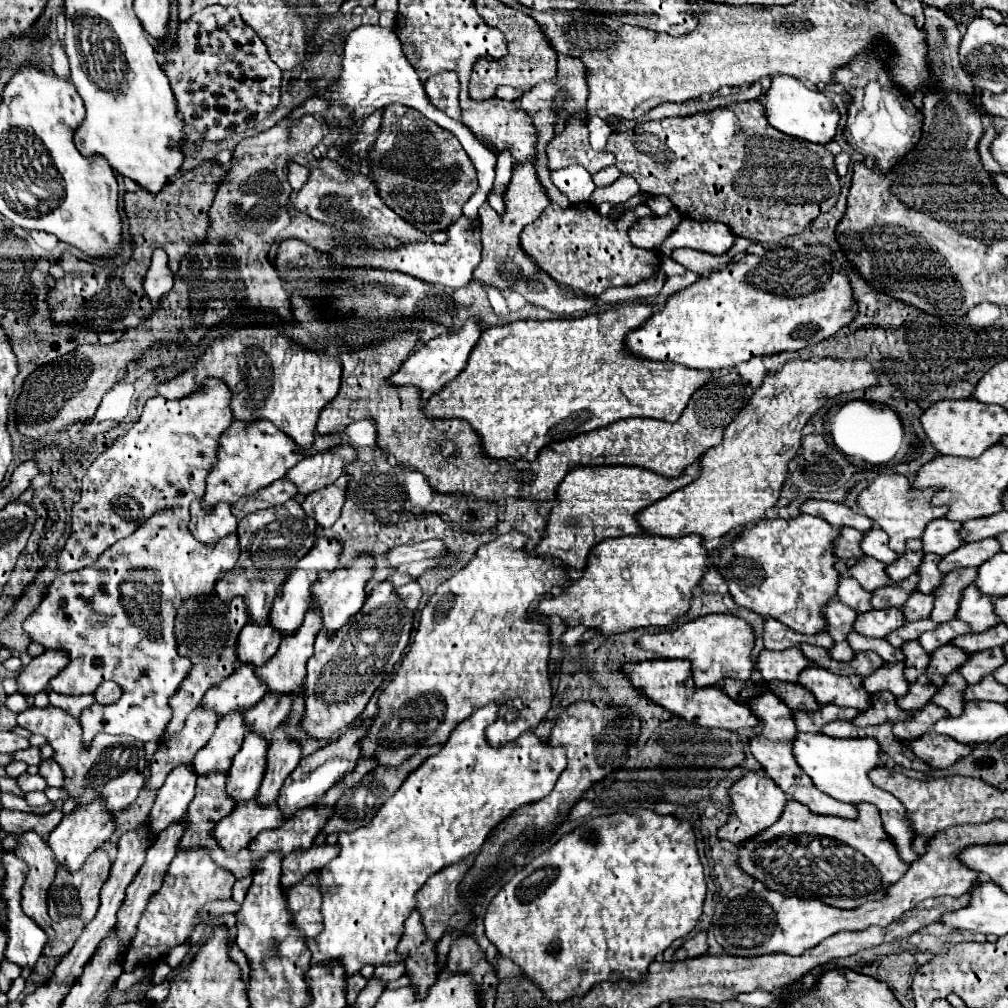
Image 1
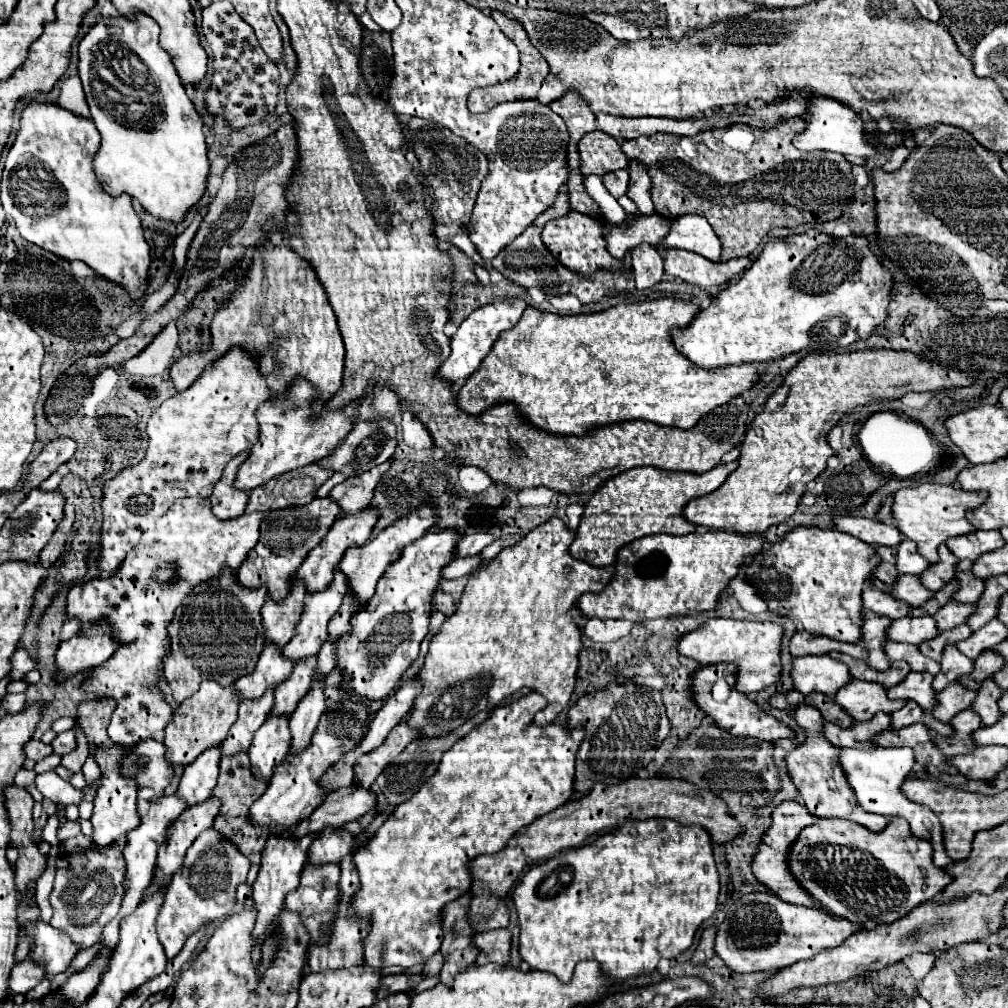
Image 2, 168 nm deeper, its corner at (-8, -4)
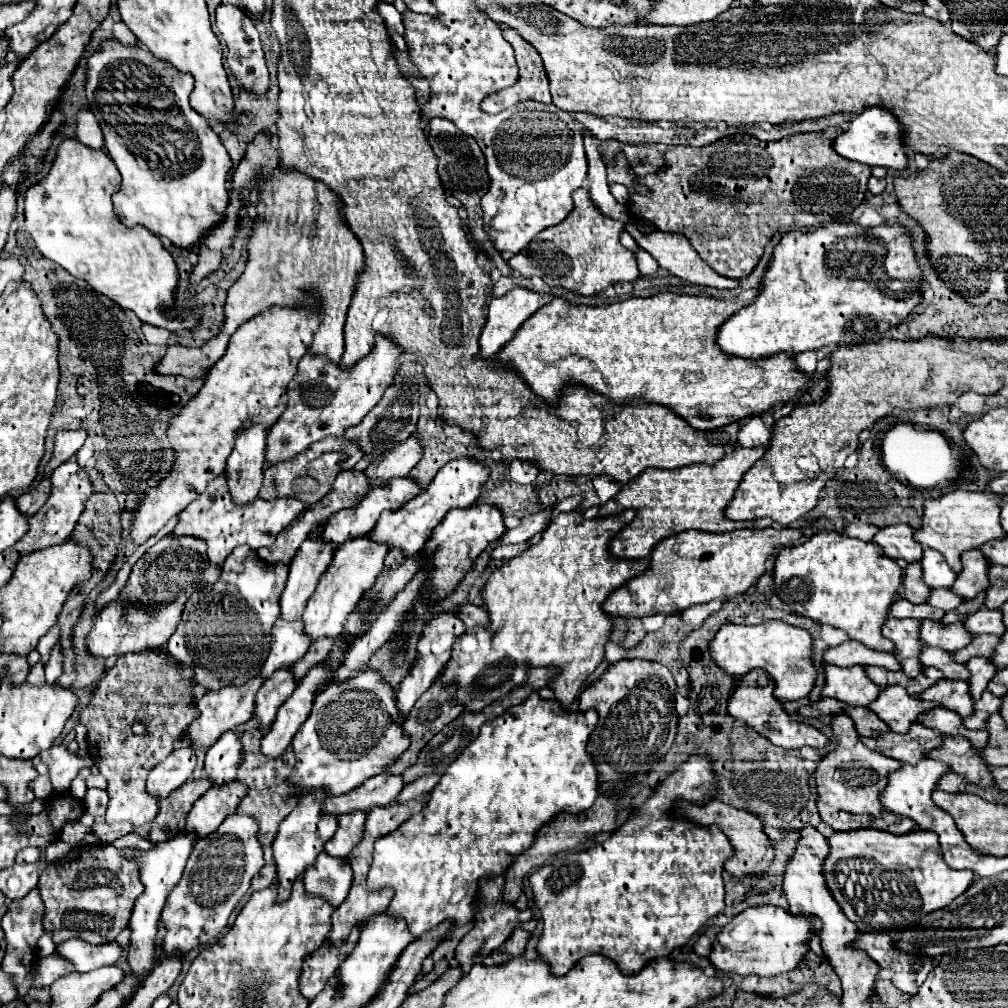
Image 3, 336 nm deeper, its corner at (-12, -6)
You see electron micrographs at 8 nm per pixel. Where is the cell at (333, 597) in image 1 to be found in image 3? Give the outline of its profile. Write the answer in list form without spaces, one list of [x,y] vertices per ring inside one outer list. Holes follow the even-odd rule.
[[[460,457],[456,461],[450,461],[448,465],[442,467],[442,471],[438,471],[434,481],[420,495],[404,503],[400,509],[384,511],[384,515],[380,515],[380,521],[372,529],[372,539],[378,543],[402,547],[408,557],[414,555],[416,551],[420,551],[420,547],[424,547],[428,535],[432,535],[434,527],[444,519],[444,515],[450,509],[474,505],[488,477],[490,477],[490,467],[484,465],[482,461],[476,461],[472,457]]]

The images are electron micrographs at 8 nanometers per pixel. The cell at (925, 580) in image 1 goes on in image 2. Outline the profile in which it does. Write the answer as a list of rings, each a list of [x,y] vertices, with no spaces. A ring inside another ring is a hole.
[[[958,561],[956,563],[956,577],[954,579],[958,583],[958,591],[952,595],[952,599],[958,603],[974,603],[982,595],[984,583],[970,573],[970,567],[972,567],[972,561]]]

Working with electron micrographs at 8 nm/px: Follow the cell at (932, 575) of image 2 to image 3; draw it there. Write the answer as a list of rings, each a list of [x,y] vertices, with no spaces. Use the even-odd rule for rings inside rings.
[[[966,551],[962,555],[964,571],[958,575],[958,579],[952,585],[952,591],[966,599],[974,599],[978,593],[986,591],[990,581],[988,581],[988,567],[990,561],[984,557],[980,551]]]

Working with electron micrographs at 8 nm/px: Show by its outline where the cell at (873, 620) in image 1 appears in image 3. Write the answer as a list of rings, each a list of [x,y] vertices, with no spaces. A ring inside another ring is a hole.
[[[930,619],[922,621],[920,637],[924,639],[926,645],[940,647],[944,651],[958,651],[974,639],[974,635],[960,621],[954,625],[946,625],[940,621],[930,621]]]

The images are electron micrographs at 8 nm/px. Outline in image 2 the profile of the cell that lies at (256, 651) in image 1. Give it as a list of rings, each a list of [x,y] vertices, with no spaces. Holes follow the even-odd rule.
[[[294,583],[288,597],[284,601],[266,601],[262,605],[262,621],[264,621],[264,637],[266,643],[282,649],[296,633],[296,625],[300,621],[304,609],[304,585]]]

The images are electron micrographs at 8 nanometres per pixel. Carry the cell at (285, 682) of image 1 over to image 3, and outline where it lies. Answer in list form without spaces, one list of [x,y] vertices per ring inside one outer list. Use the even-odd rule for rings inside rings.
[[[370,533],[360,539],[350,539],[348,543],[342,543],[336,549],[332,563],[320,577],[320,583],[316,585],[314,595],[308,599],[306,611],[302,615],[306,633],[310,635],[310,639],[340,635],[340,631],[344,629],[344,619],[356,609],[362,595],[374,585],[376,577],[384,569],[386,553],[388,553],[388,545],[380,545],[372,541]]]

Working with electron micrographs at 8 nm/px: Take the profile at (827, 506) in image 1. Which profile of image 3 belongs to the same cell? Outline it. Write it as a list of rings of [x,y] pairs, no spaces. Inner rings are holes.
[[[890,525],[874,535],[874,541],[892,559],[904,559],[908,563],[920,561],[922,545],[914,541],[914,527],[910,525]]]

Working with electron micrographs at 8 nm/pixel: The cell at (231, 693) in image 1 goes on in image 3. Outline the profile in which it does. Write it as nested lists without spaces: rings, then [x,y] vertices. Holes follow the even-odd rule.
[[[278,617],[272,627],[272,647],[262,667],[262,677],[270,677],[280,667],[292,667],[304,657],[310,643],[308,635],[304,635],[302,621],[286,621]]]

